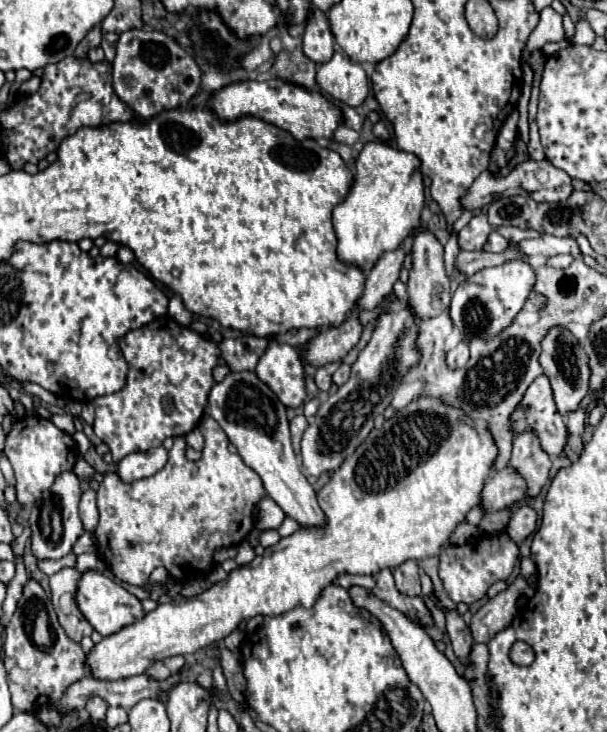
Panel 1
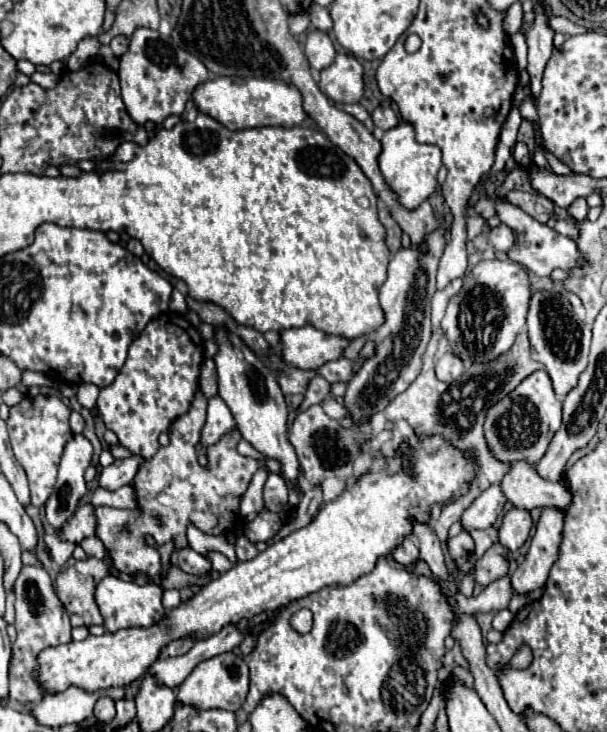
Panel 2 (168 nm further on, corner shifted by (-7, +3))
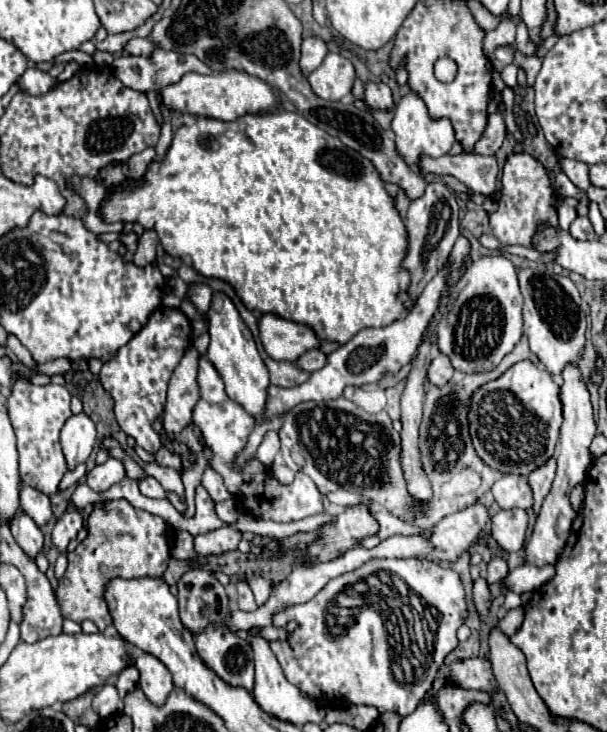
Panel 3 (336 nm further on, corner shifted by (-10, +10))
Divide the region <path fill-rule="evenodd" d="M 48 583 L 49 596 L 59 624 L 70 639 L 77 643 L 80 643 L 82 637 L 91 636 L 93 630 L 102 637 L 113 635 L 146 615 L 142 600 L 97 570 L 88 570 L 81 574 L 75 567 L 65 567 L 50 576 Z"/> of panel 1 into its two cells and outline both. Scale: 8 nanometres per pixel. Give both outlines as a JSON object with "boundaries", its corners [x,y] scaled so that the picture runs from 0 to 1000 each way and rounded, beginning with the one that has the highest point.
{"boundaries":[[[[107,775],[82,787],[81,814],[97,852],[107,865],[132,878],[133,872],[150,869],[153,855],[127,828],[125,811],[135,784],[124,775]]],[[[145,779],[135,783],[125,820],[127,828],[137,842],[140,842],[140,846],[150,851],[153,861],[160,862],[168,870],[186,867],[199,858],[236,846],[241,840],[241,835],[236,833],[234,820],[213,810],[193,794],[183,792],[170,781],[160,779]]]]}

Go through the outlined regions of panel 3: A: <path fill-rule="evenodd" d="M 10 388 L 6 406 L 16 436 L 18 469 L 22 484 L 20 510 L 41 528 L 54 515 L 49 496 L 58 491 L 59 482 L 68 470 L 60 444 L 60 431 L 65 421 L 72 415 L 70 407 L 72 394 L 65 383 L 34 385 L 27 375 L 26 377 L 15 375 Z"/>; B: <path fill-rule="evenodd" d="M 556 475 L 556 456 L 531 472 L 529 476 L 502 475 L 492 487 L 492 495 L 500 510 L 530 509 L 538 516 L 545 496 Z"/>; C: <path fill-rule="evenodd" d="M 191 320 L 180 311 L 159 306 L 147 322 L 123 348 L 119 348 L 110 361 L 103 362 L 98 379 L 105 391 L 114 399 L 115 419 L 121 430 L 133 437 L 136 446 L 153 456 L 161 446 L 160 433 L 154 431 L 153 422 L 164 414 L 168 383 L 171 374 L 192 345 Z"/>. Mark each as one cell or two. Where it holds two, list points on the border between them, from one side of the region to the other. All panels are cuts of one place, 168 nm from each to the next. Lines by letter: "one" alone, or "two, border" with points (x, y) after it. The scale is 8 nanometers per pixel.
A: two, border (22, 485), (30, 485), (48, 496)
B: two, border (527, 476), (526, 480), (533, 499), (532, 507)
C: one

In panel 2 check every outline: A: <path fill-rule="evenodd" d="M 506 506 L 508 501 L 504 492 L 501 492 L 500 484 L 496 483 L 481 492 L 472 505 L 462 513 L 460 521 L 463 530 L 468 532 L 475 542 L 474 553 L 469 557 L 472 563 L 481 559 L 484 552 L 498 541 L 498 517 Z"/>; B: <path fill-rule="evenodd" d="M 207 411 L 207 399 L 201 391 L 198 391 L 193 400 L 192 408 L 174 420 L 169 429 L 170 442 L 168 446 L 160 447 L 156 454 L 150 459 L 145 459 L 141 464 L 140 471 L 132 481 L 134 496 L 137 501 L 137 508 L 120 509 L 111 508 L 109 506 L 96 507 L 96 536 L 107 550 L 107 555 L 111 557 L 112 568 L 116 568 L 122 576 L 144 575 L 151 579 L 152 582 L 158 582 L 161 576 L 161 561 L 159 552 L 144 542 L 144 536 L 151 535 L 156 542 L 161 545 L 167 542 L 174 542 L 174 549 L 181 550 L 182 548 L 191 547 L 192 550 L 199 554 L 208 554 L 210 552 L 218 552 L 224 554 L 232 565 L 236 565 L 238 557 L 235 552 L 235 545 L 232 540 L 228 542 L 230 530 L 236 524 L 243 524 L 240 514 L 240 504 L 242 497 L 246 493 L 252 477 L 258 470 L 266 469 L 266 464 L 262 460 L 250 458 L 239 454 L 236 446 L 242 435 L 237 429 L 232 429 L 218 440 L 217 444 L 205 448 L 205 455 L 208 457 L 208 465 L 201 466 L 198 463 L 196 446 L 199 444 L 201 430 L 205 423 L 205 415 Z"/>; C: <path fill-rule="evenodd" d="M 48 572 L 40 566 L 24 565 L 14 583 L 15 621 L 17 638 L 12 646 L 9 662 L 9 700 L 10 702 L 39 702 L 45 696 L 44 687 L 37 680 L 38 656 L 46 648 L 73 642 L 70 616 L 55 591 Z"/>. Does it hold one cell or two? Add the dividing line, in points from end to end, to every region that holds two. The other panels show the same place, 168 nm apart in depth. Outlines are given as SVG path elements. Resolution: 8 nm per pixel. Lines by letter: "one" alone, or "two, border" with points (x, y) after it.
A: two, border (497, 524), (475, 528), (469, 533)
B: two, border (227, 536), (224, 534), (207, 534), (195, 525), (190, 524), (185, 532), (189, 546)
C: one

